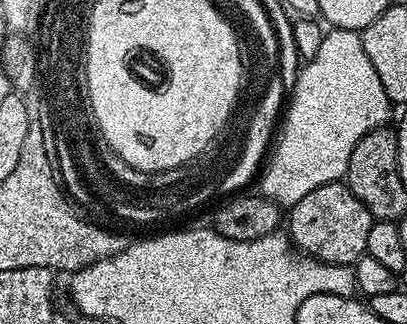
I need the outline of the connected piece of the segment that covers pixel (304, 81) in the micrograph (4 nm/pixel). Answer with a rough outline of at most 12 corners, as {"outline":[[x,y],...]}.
{"outline":[[355,31],[297,73],[260,194],[344,180],[391,104]]}

